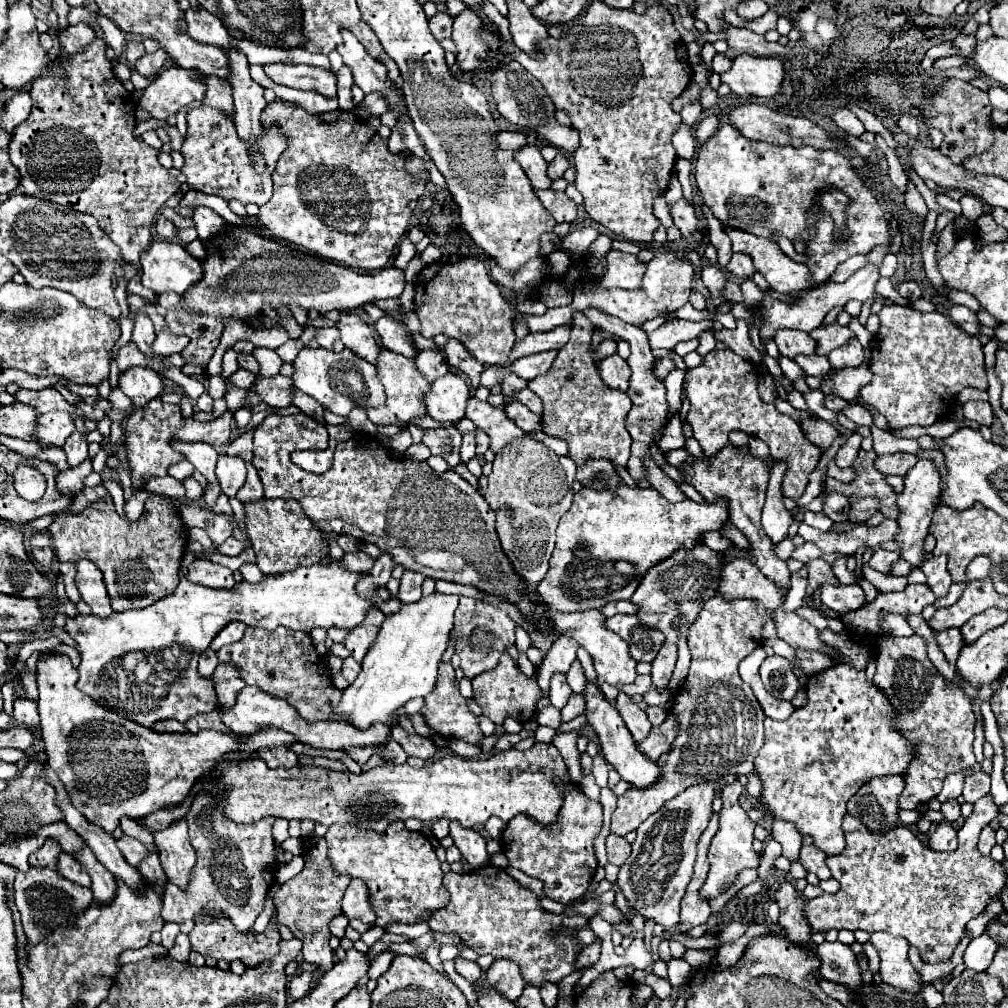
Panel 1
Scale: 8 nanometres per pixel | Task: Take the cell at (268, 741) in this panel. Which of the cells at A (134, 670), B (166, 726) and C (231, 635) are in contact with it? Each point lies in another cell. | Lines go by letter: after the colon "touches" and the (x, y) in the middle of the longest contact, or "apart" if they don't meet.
A: touches (106, 706)
B: touches (167, 732)
C: apart

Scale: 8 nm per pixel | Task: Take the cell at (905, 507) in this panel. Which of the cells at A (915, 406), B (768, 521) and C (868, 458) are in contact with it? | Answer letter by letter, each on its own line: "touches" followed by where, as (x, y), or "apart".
A: apart
B: apart
C: touches (897, 507)

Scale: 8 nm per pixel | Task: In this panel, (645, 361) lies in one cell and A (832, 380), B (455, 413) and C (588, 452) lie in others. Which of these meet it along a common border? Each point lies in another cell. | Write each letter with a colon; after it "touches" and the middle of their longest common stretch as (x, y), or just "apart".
A: apart
B: apart
C: touches (627, 429)

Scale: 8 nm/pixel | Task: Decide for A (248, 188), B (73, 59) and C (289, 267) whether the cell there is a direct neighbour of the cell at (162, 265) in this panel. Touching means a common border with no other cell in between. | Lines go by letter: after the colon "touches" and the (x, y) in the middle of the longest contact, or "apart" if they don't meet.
A: apart
B: touches (144, 252)
C: touches (199, 281)

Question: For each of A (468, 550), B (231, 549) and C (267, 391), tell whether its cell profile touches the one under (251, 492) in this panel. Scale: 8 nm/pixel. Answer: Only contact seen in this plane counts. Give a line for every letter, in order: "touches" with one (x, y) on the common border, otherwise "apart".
A: touches (259, 478)
B: apart
C: apart

